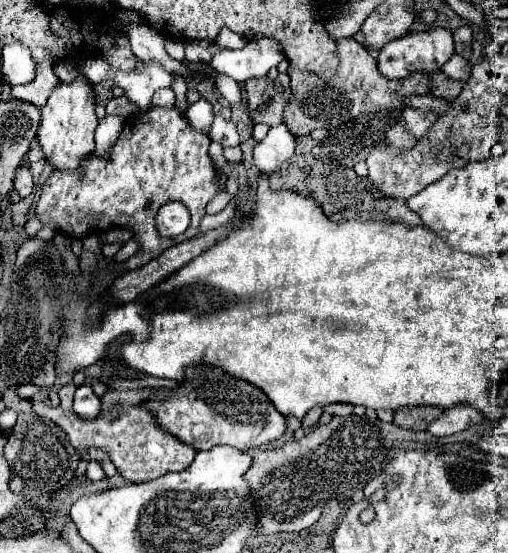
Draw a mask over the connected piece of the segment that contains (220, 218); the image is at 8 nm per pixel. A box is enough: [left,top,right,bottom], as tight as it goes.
[198,199,236,235]

